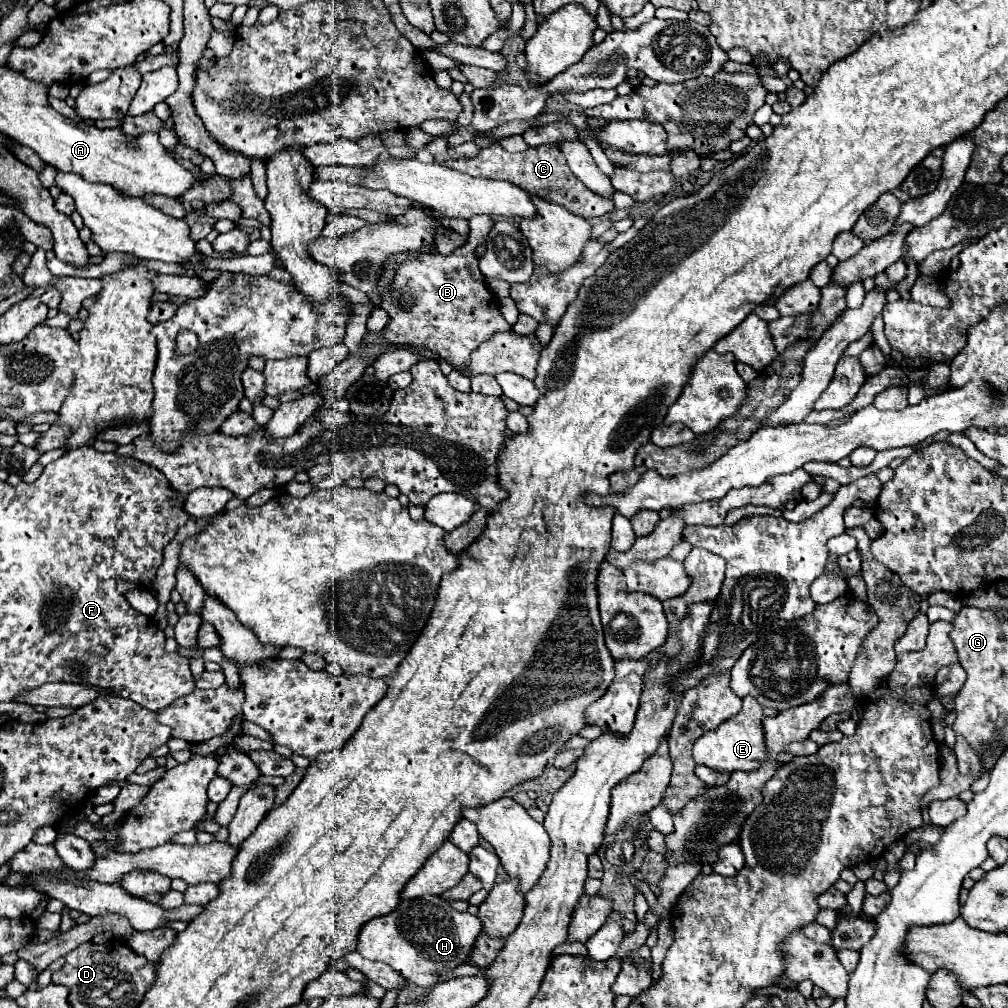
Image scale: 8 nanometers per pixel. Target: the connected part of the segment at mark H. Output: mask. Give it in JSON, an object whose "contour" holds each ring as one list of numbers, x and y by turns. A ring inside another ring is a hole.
{"contour":[[420,896,416,900,404,900,394,912,376,916,364,924,358,936,356,952,368,960,380,960,390,964,406,980,430,990,438,984,440,970,452,970,464,962,476,936,482,930,482,922,470,912,456,912,440,896]]}

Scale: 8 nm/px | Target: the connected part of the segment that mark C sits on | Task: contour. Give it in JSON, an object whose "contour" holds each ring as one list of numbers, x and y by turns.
{"contour":[[494,142,488,148,482,148,478,152,478,156,474,158,460,158,460,160,448,160,444,162,444,166,454,168,454,170,462,170,470,176,478,176,478,178,492,178,492,180,508,180,528,192,538,194,540,198,552,202,552,204,560,204,564,206,568,212,582,216,586,220,590,218,598,218,604,214,610,214,614,210,614,202,612,200,604,200,600,196,596,196,594,192,590,192,568,168,564,152,560,150,560,146,552,146,552,144,542,144,536,148,528,148,522,154,512,154,506,152,498,142]]}

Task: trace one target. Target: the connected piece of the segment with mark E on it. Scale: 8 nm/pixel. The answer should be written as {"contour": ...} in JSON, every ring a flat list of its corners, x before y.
{"contour":[[744,696,744,706,742,706,740,714,736,714,734,718,720,724,720,728,706,732,704,736,700,736,696,740,694,752,692,752,694,762,708,766,712,770,720,770,720,772,736,772,736,770,752,772,752,770,760,768,760,764,764,762,764,756,766,756,764,730,762,730,764,716,766,716,766,708,756,704,754,696]]}

